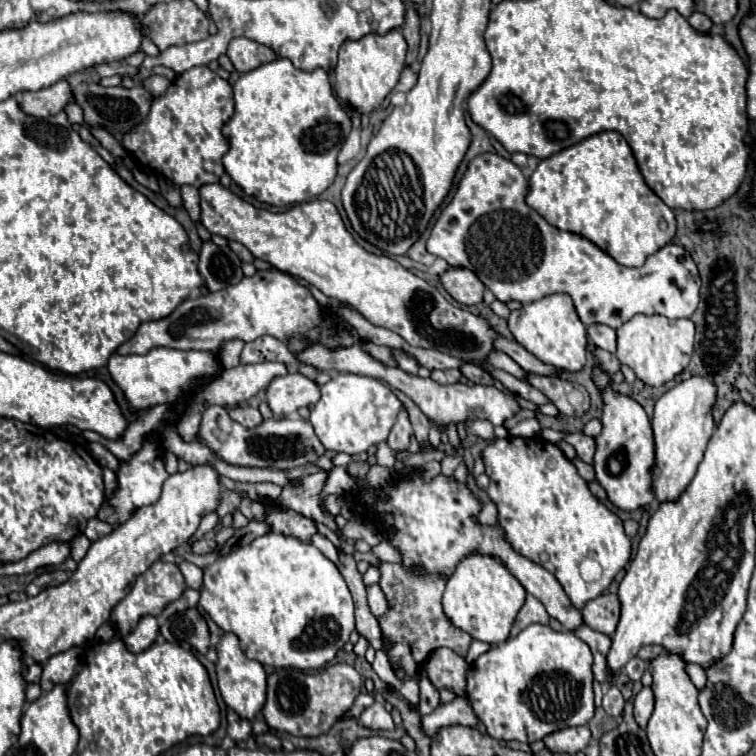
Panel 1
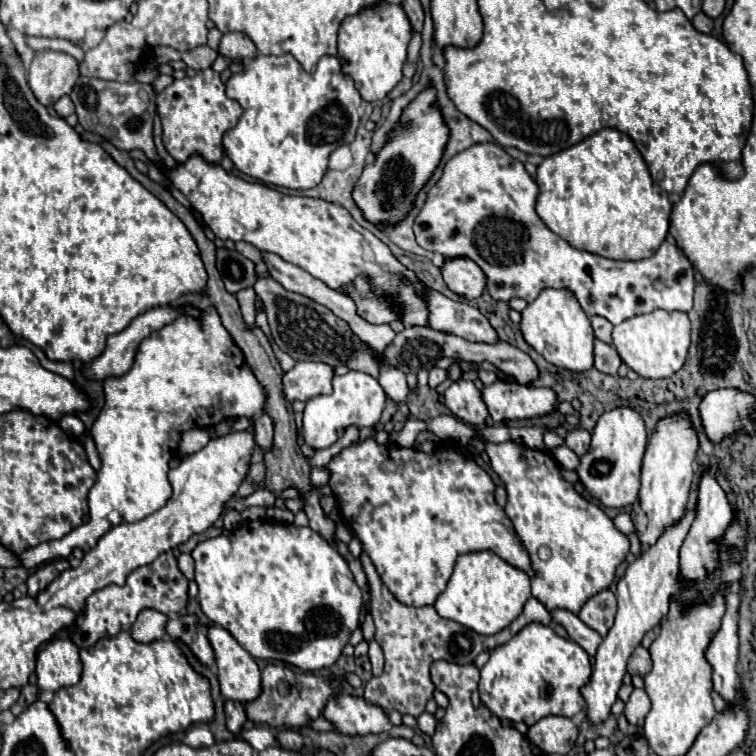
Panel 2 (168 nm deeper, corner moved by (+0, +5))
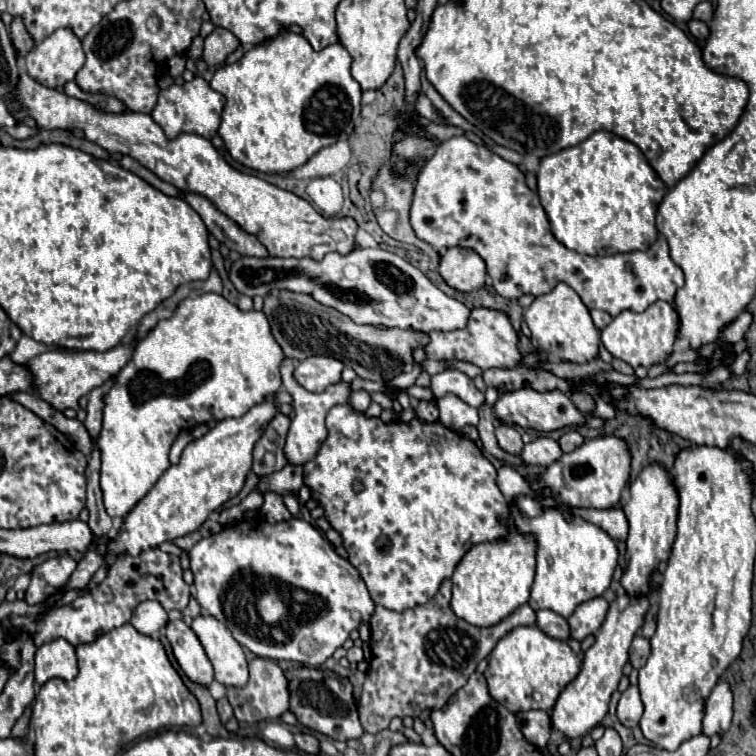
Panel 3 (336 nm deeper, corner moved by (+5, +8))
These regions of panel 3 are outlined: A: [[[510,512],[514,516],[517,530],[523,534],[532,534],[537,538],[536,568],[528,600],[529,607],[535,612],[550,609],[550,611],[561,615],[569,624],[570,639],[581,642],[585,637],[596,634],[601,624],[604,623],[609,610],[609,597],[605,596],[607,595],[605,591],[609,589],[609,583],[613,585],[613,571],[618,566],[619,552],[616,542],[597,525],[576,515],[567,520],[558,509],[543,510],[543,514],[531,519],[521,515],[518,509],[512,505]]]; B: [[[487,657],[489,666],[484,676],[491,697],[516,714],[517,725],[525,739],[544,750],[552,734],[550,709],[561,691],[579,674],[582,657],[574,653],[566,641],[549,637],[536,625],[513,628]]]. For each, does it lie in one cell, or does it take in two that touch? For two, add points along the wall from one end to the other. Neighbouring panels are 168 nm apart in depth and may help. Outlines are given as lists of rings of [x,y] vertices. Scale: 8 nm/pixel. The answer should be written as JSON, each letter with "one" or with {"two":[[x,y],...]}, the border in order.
{"A":{"two":[[604,596],[599,595],[585,600],[566,620]]},"B":{"two":[[549,712],[541,709],[530,709],[519,710],[515,713]]}}

